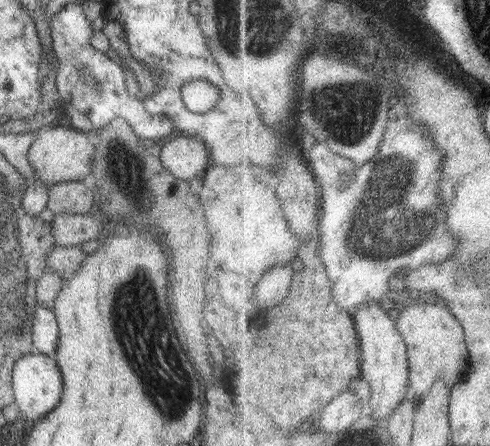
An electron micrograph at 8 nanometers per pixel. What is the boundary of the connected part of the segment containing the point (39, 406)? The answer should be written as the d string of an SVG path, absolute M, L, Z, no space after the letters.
M44 353L27 354L15 360L11 375L13 376L14 402L19 414L27 420L43 419L60 402L63 391L63 376L57 362Z

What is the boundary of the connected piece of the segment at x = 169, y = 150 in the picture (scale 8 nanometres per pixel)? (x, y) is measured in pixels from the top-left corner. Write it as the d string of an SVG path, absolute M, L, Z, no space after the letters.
M179 135L157 150L159 159L176 178L190 181L205 172L211 161L204 141Z

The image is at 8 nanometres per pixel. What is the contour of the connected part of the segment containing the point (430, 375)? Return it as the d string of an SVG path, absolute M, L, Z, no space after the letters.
M419 296L401 303L401 313L397 321L399 329L407 340L411 356L411 386L413 395L419 402L431 394L439 380L445 380L450 388L462 382L468 373L467 334L459 318L450 312L450 307L443 303L430 303L421 300Z

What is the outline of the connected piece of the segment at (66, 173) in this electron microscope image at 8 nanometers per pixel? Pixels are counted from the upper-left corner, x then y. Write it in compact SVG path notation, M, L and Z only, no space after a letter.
M44 127L39 129L36 140L30 145L27 160L39 180L50 186L59 182L83 181L92 172L95 147L94 135L67 127Z

